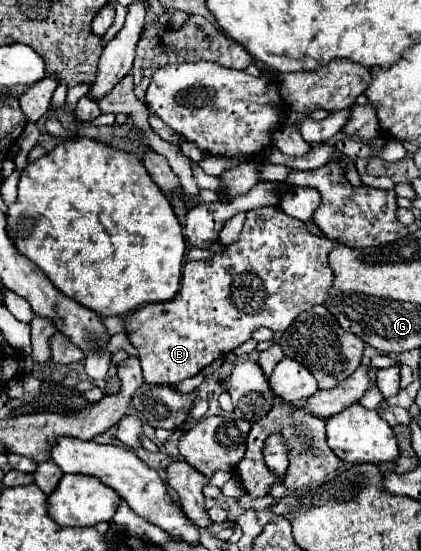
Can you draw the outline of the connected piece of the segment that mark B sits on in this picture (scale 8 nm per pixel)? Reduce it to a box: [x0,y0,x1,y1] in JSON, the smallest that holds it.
[124,208,338,384]

